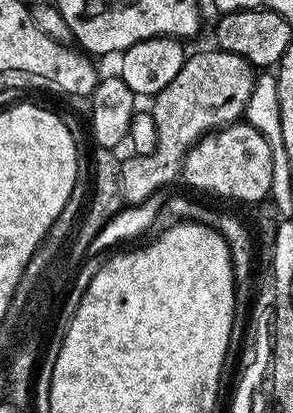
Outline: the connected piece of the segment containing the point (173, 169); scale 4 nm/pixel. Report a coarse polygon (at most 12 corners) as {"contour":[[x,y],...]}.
{"contour":[[220,50],[186,55],[152,97],[157,145],[125,176],[181,175],[203,137],[236,124],[255,69]]}

